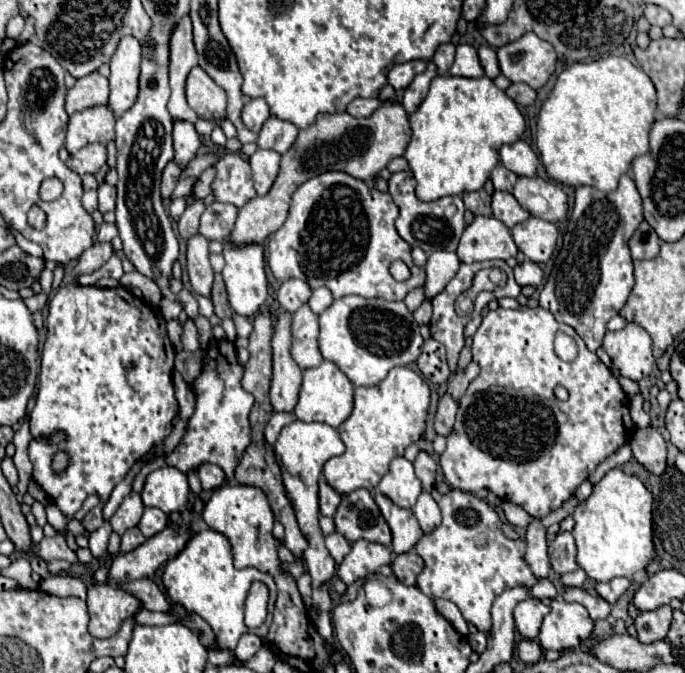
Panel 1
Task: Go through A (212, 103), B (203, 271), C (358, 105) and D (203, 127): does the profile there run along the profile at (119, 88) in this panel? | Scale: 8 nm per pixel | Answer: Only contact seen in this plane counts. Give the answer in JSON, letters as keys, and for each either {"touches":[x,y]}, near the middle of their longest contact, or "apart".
{"A":"apart","B":"apart","C":"apart","D":"apart"}

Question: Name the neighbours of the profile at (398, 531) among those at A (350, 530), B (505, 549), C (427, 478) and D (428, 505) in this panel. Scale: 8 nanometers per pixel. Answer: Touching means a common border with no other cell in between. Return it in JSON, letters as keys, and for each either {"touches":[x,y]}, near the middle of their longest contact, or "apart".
{"A":{"touches":[383,519]},"B":{"touches":[418,541]},"C":"apart","D":{"touches":[417,521]}}

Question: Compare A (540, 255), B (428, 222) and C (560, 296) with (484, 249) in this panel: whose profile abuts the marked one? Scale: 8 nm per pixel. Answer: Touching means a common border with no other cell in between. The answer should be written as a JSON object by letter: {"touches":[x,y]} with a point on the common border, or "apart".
{"A":{"touches":[513,240]},"B":{"touches":[460,237]},"C":"apart"}

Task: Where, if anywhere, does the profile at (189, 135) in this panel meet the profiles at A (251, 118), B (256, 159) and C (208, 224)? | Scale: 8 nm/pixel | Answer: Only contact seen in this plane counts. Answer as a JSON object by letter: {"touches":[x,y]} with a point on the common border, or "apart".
{"A":"apart","B":"apart","C":"apart"}

